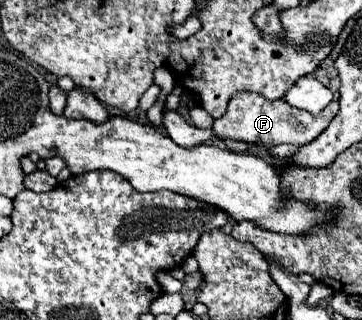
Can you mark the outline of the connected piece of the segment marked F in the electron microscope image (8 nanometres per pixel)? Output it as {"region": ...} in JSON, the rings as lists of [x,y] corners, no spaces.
{"region":[[[237,93],[229,101],[227,113],[223,117],[215,119],[213,131],[217,133],[219,139],[235,139],[235,141],[251,143],[251,145],[275,147],[275,145],[289,143],[289,145],[295,145],[295,147],[303,147],[303,145],[315,141],[327,129],[327,125],[337,115],[337,111],[339,111],[337,101],[331,101],[319,115],[313,115],[305,109],[291,107],[283,99],[269,101],[269,99],[265,99],[257,93]]]}

